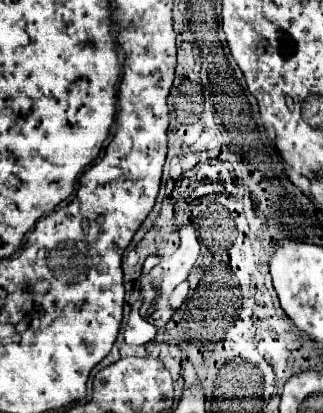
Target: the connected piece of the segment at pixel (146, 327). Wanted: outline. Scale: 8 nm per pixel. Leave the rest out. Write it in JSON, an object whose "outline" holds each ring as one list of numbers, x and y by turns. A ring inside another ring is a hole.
{"outline":[[132,305,130,319,124,329,124,339,128,345,146,345,146,343,154,341,156,331,158,331,154,325,150,325,146,319,140,317,138,309,140,309,140,305]]}

